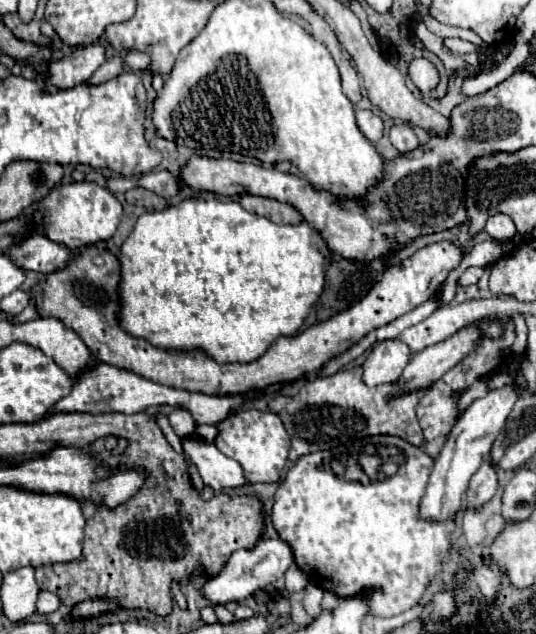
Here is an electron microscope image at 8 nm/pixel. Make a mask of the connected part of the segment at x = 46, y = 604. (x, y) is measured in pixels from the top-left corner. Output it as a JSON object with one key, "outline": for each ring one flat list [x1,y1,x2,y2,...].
{"outline":[[42,591,42,593,38,595,38,609,36,609,36,613,40,613,40,615,52,613,52,611,56,611,60,605,62,605,62,601,60,601,58,595,54,595,54,593,50,593,50,591]]}

